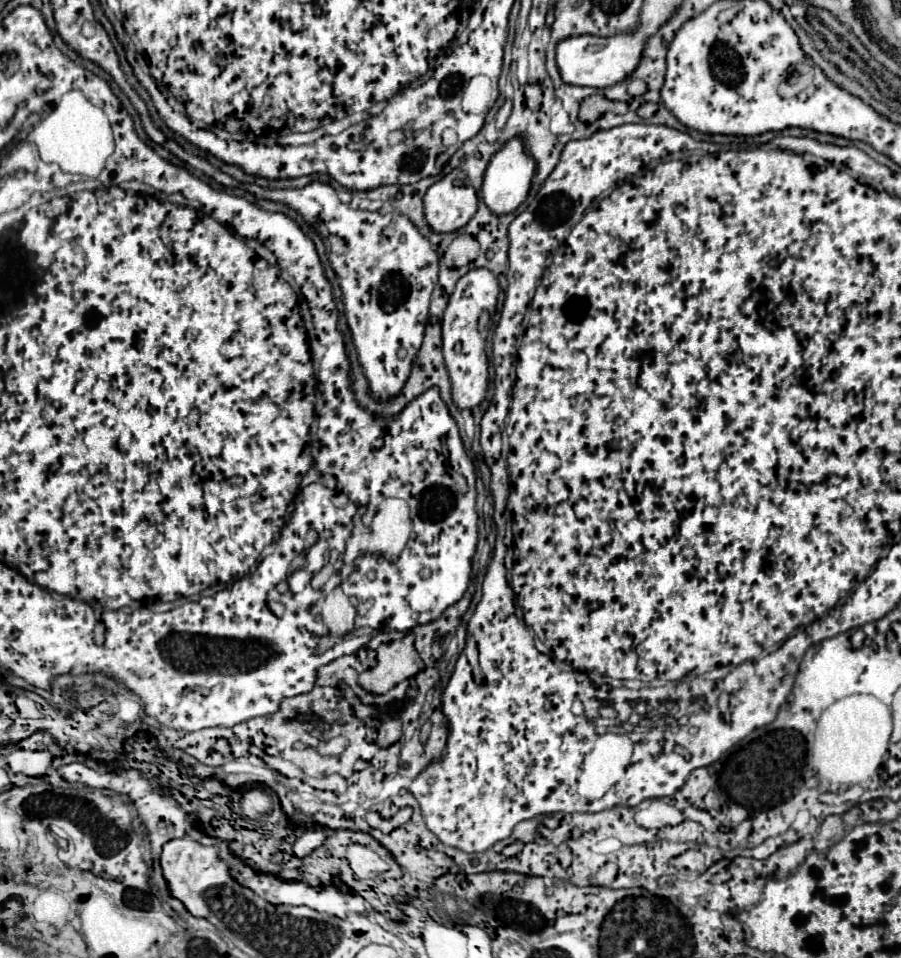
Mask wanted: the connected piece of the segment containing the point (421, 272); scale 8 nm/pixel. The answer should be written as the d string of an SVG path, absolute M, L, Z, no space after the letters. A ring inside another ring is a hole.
M195 157L193 167L225 187L247 187L255 197L281 201L301 213L303 219L313 227L319 227L321 223L329 233L345 239L347 253L331 251L329 255L343 291L345 317L353 333L359 361L375 397L383 399L399 393L403 381L409 377L415 353L421 347L429 315L429 299L439 283L437 253L431 241L419 233L411 219L395 211L379 213L353 209L337 199L337 193L331 185L321 181L311 181L301 189L263 189L259 185L241 185L201 157Z

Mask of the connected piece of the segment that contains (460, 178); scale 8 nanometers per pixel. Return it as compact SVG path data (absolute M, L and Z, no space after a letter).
M453 169L425 193L425 219L435 233L461 229L475 211L477 193L461 169Z

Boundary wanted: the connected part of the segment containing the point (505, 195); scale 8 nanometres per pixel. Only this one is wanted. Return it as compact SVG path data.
M521 137L509 139L509 141L503 143L503 147L491 157L491 161L489 161L489 165L487 165L487 171L485 171L485 177L483 177L483 187L481 187L485 205L487 205L493 213L497 213L497 215L515 211L515 209L527 199L529 189L531 189L531 181L533 181L535 173L537 173L537 161L527 153L525 141L523 141Z

